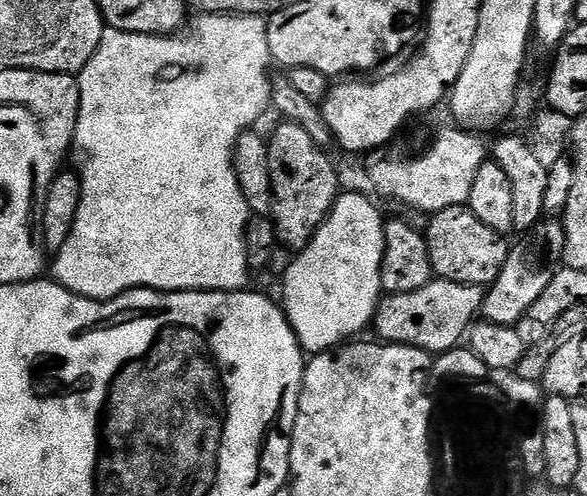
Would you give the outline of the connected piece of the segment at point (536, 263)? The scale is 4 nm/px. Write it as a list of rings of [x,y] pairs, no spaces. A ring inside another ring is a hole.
[[[544,218],[522,236],[519,244],[512,246],[507,253],[507,260],[501,269],[499,278],[486,288],[483,297],[482,318],[489,323],[514,327],[521,321],[525,309],[541,297],[541,292],[549,286],[549,281],[564,266],[565,229],[562,222],[554,218]]]

